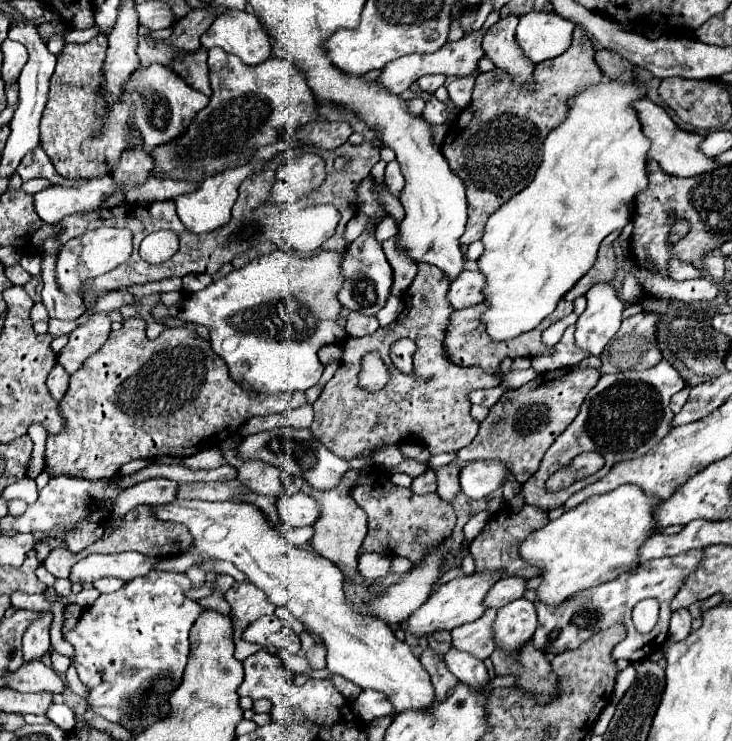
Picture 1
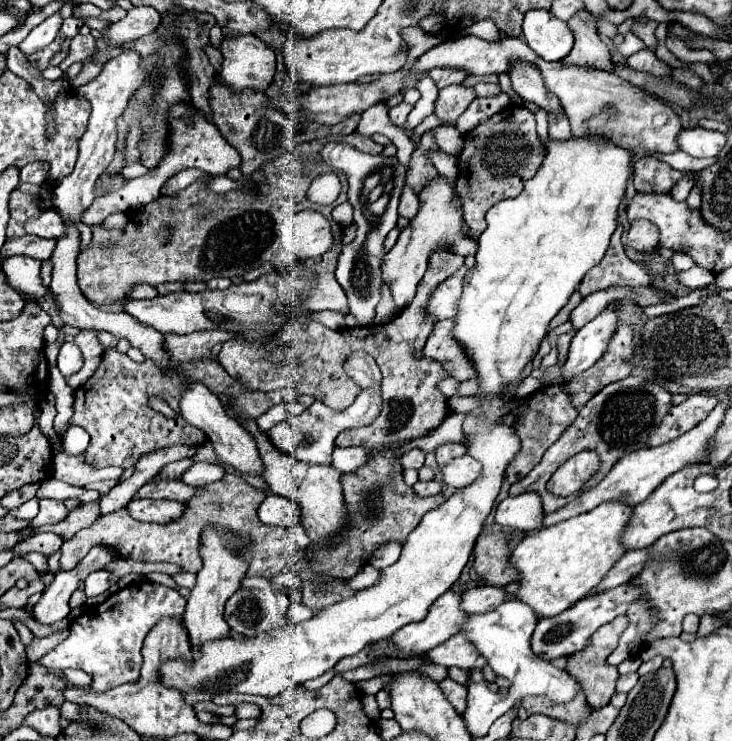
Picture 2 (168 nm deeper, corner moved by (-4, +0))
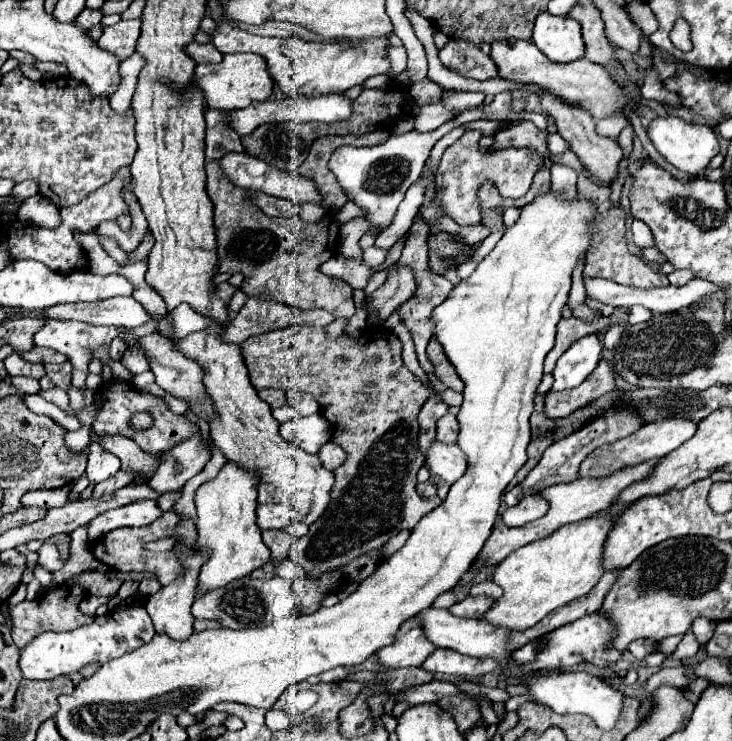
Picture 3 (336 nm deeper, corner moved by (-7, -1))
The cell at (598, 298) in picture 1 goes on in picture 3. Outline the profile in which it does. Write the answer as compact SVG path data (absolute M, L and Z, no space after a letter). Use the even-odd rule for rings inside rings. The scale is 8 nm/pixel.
M585 336L577 344L573 344L559 360L553 370L553 390L567 390L579 386L599 364L601 354L601 342L599 338Z

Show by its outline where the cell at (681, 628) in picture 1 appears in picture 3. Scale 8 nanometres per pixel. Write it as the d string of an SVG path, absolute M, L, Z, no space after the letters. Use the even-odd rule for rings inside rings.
M697 618L691 628L693 628L695 636L697 636L697 642L699 642L701 646L705 646L705 644L711 640L711 636L713 636L715 622L711 622L711 620L707 620L707 618Z

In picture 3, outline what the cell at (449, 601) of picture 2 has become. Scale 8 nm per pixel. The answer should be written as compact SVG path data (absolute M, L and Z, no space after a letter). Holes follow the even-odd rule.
M411 618L399 628L395 640L377 652L377 662L383 668L413 668L421 666L433 650L435 646L425 638L423 628Z

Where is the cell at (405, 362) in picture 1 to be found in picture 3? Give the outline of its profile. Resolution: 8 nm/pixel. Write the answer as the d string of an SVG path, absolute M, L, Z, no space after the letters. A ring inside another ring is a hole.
M433 338L433 340L429 342L429 346L427 346L427 356L429 356L429 360L431 360L433 368L435 368L435 376L437 376L447 388L451 388L451 390L455 390L455 392L463 392L463 382L461 382L461 378L459 378L457 372L451 368L451 362L447 360L441 344L439 344L435 338Z

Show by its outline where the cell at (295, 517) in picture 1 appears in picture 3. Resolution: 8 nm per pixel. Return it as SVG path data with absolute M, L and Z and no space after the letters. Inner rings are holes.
M259 504L257 506L257 526L261 530L283 530L291 522L301 520L299 512L295 512L287 504Z

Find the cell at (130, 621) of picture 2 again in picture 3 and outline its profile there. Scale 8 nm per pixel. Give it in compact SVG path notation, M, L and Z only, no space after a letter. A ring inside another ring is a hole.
M141 598L141 600L133 600L131 604L125 604L123 610L107 612L105 616L95 618L91 624L85 624L81 628L75 628L69 632L41 632L25 648L19 650L21 654L19 668L23 678L27 680L49 680L61 674L69 676L73 672L79 672L89 662L105 664L113 658L119 658L147 644L151 638L153 638L151 618Z

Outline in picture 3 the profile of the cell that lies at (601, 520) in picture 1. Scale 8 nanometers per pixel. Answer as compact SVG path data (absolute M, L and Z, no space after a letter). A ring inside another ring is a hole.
M601 516L585 518L511 552L493 572L493 582L503 588L503 596L491 604L483 620L497 628L527 630L555 608L585 596L603 576L601 554L613 524L615 520Z

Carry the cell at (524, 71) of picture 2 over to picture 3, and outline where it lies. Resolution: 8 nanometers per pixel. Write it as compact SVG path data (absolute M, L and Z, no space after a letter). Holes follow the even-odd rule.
M543 94L541 96L541 104L543 108L547 110L547 114L555 120L557 128L559 128L559 134L565 138L565 142L569 144L569 150L575 152L575 156L581 160L581 164L585 166L585 170L601 180L603 184L609 184L617 178L617 168L619 168L619 162L623 158L623 152L621 152L621 146L611 140L611 138L605 138L605 136L599 136L595 132L595 120L581 108L575 108L575 106L569 106L569 104L563 104L559 98L551 96L551 94Z

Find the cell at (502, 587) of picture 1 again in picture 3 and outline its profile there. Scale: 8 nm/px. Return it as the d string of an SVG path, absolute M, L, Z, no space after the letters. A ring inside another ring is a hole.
M467 596L465 600L453 604L453 606L449 608L449 612L451 612L453 616L459 616L459 618L481 618L481 616L489 610L491 602L493 602L493 600L491 600L491 598L485 598L485 596L477 596L477 598Z

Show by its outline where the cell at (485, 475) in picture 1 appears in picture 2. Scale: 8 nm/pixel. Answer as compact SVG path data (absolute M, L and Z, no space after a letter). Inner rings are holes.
M470 455L454 459L450 465L440 469L442 481L456 489L462 489L462 487L468 487L470 483L474 483L480 477L480 471L482 471L482 465Z

